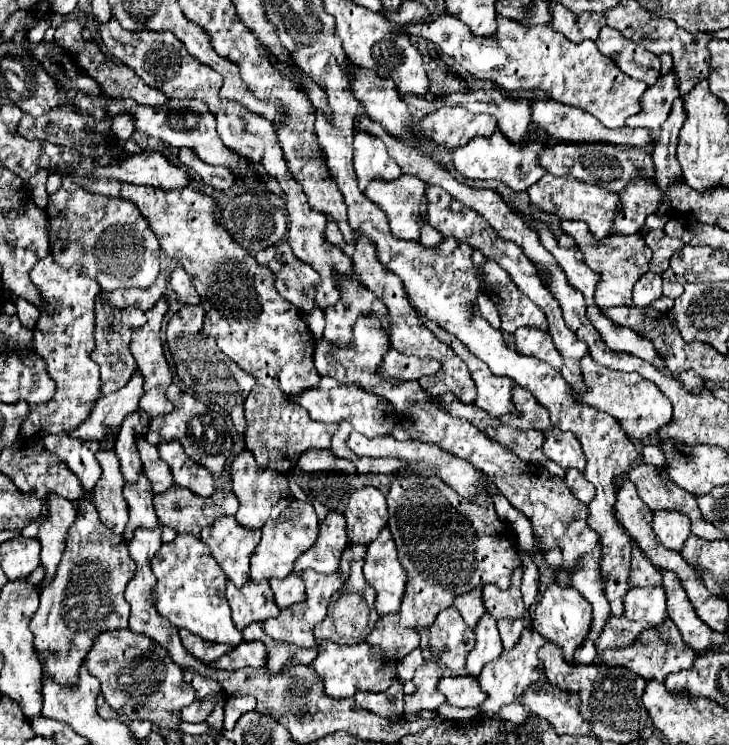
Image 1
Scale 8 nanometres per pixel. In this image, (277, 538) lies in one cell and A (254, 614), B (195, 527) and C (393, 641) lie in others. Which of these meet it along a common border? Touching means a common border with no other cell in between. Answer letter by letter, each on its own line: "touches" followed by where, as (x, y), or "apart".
A: touches (258, 580)
B: apart
C: apart

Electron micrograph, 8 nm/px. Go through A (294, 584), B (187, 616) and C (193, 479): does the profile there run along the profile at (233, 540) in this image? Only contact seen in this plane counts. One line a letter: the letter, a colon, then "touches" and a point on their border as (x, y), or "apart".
A: apart
B: touches (214, 558)
C: apart

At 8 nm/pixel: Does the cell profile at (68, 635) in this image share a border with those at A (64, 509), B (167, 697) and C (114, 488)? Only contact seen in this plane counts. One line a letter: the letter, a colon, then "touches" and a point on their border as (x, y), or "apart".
A: touches (65, 546)
B: touches (97, 636)
C: touches (101, 521)

